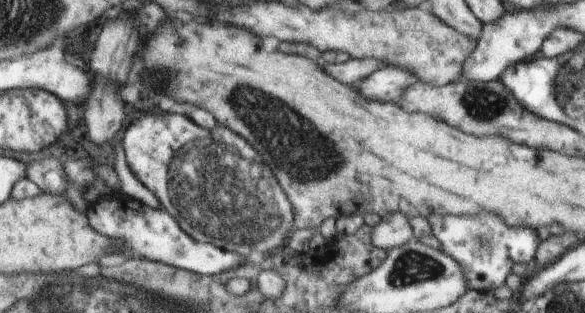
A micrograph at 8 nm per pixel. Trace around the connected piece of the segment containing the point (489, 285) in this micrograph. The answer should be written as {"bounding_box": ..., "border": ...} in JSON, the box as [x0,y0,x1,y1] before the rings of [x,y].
{"bounding_box":[429,212,539,292],"border":[[[485,212],[483,216],[429,216],[432,234],[437,236],[441,251],[446,252],[463,268],[470,289],[479,292],[494,292],[501,284],[505,284],[513,264],[524,268],[533,260],[535,250],[539,246],[537,232],[533,228],[515,228],[507,226],[499,216]]]}

